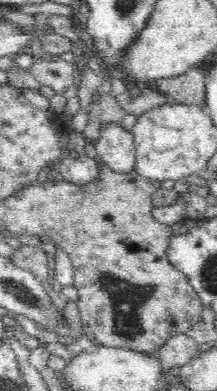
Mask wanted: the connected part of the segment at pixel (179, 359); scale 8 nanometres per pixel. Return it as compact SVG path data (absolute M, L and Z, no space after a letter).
M178 334L178 336L170 338L157 353L161 362L161 372L170 372L172 368L180 368L188 364L200 352L198 343L190 336Z

